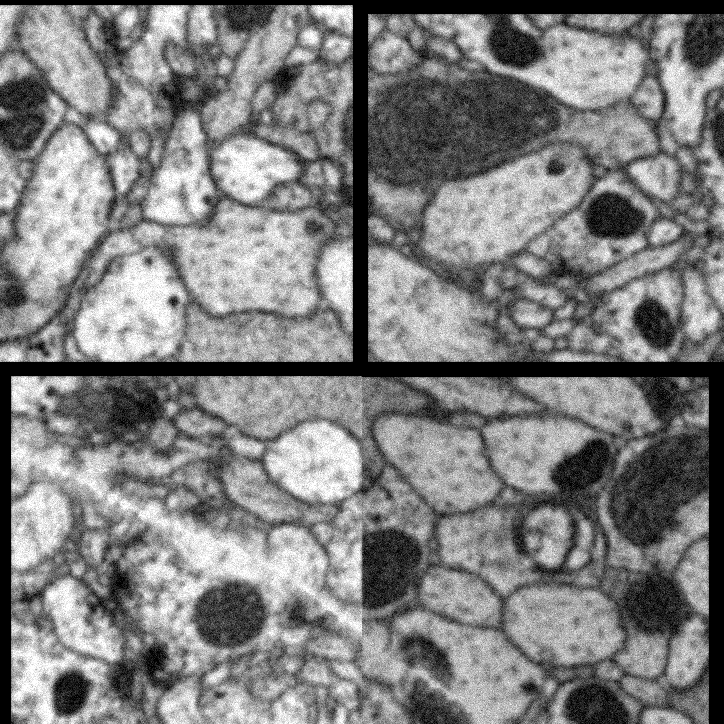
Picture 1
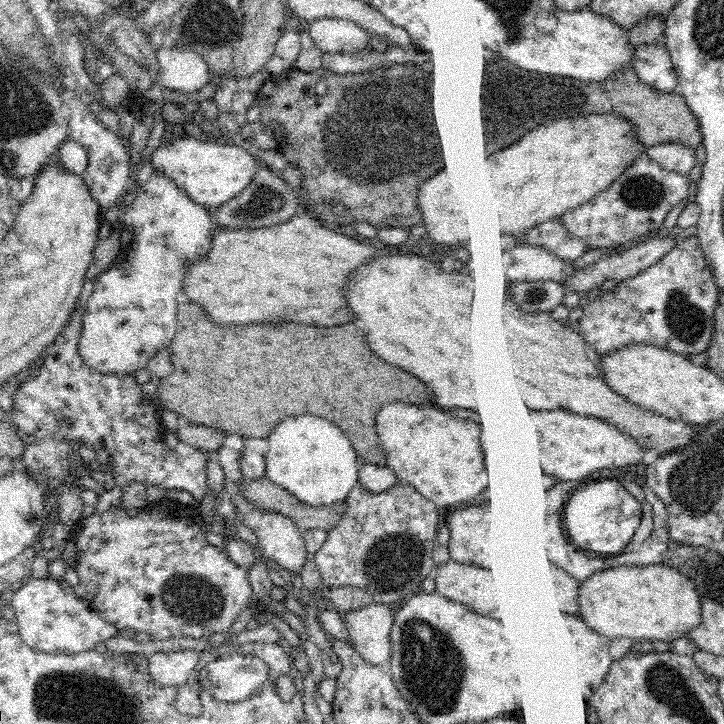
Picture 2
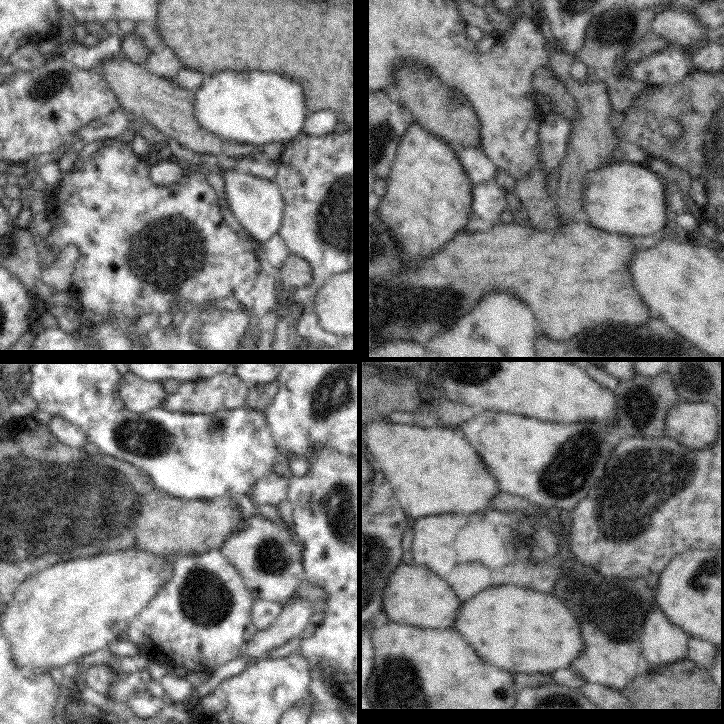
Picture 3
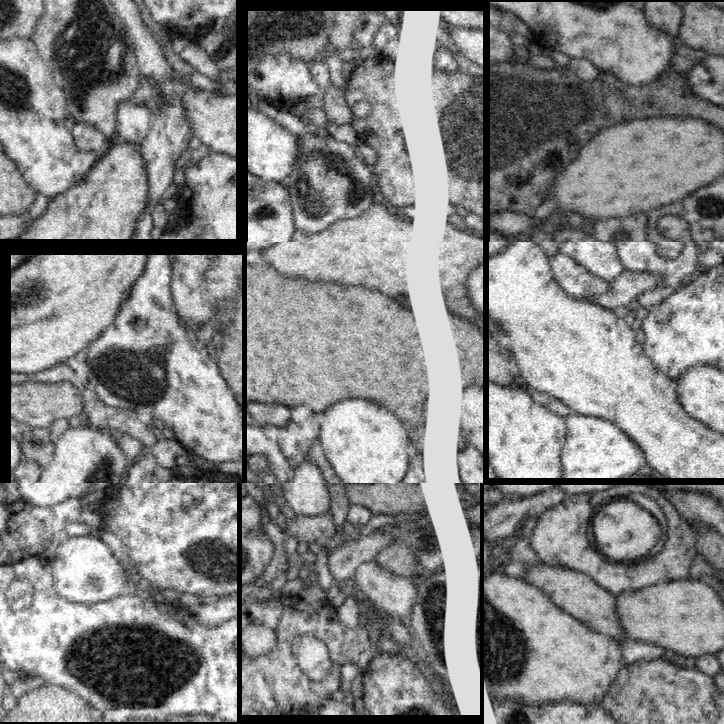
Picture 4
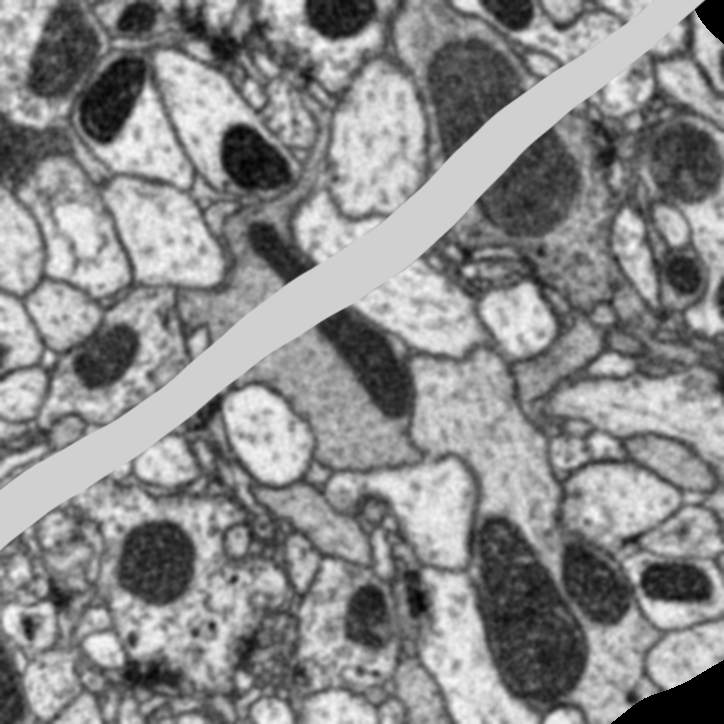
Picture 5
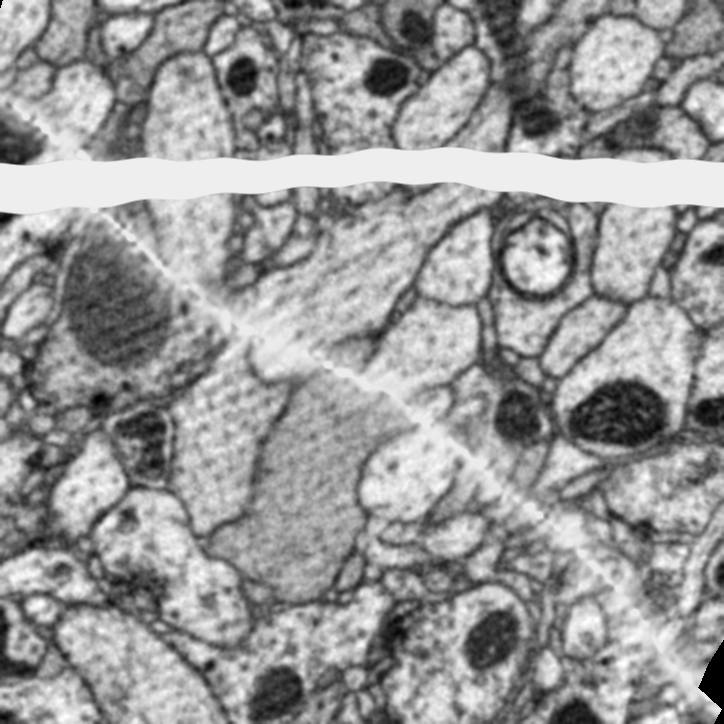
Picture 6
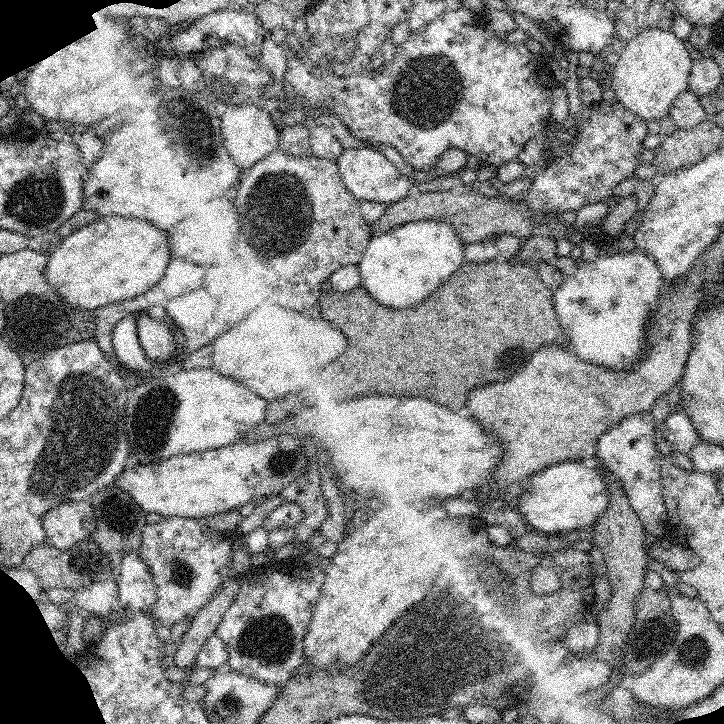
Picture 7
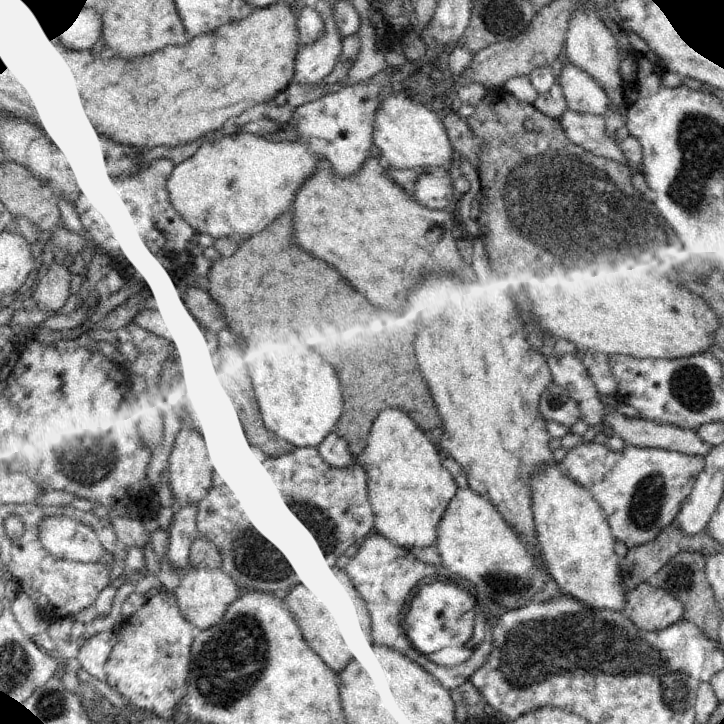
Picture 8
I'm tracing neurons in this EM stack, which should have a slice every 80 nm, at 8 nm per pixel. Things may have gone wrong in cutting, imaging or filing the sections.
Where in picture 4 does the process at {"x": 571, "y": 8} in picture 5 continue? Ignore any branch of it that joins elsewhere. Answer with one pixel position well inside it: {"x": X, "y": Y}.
{"x": 663, "y": 14}

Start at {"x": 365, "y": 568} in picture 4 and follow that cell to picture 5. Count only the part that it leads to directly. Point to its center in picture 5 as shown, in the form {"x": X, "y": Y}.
{"x": 16, "y": 395}

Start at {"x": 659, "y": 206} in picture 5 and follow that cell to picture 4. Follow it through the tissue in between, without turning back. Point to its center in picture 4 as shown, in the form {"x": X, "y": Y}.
{"x": 496, "y": 47}

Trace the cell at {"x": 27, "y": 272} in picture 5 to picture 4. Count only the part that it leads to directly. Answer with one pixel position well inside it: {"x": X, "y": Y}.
{"x": 691, "y": 617}

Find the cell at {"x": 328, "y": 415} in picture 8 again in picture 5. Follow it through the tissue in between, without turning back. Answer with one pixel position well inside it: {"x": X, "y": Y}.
{"x": 275, "y": 445}

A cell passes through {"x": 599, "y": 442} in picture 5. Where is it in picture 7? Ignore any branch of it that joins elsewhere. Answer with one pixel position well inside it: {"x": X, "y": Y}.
{"x": 708, "y": 458}

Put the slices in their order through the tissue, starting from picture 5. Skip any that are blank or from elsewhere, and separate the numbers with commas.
5, 3, 7, 1, 8, 2, 6, 4

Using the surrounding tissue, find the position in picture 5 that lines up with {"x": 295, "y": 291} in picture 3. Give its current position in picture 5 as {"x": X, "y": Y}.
{"x": 54, "y": 431}

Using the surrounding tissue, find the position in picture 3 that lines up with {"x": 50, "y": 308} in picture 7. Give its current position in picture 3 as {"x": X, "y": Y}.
{"x": 603, "y": 617}

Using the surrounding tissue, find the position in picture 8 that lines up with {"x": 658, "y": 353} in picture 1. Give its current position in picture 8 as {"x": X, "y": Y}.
{"x": 634, "y": 523}

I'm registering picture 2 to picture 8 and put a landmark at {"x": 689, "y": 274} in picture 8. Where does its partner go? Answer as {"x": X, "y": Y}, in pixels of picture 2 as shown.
{"x": 565, "y": 110}

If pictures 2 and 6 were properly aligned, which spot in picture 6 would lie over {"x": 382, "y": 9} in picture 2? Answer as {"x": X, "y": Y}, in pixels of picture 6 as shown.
{"x": 4, "y": 269}

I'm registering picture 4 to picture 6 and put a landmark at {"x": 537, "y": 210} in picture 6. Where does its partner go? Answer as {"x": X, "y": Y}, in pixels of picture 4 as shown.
{"x": 668, "y": 519}

